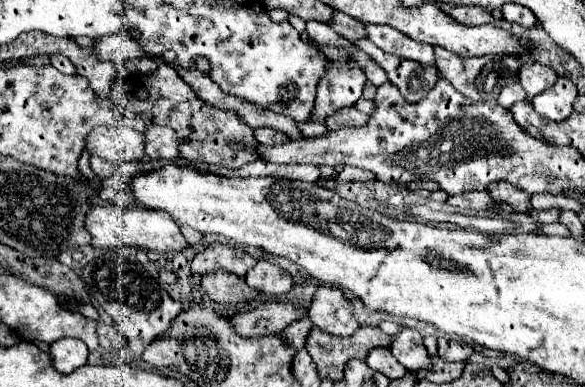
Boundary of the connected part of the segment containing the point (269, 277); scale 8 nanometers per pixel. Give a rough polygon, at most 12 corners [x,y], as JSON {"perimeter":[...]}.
{"perimeter":[[261,259],[245,281],[267,295],[291,291],[289,271]]}

